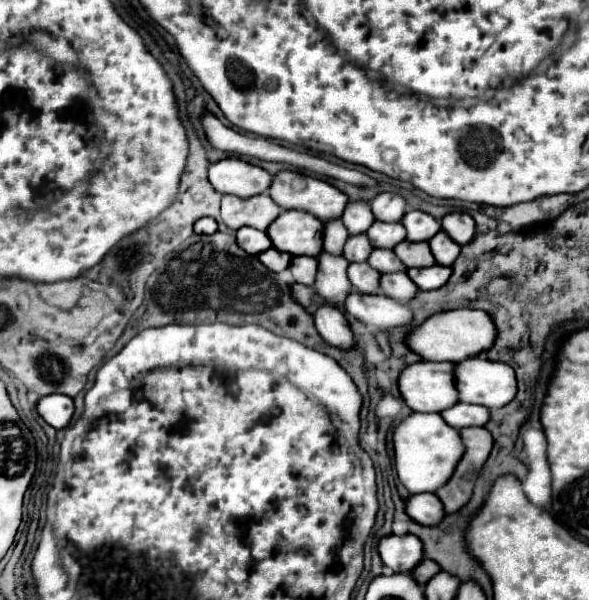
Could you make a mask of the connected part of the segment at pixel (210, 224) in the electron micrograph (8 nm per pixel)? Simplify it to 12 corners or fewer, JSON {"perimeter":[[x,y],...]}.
{"perimeter":[[201,217],[193,225],[195,233],[211,235],[217,231],[213,217]]}

